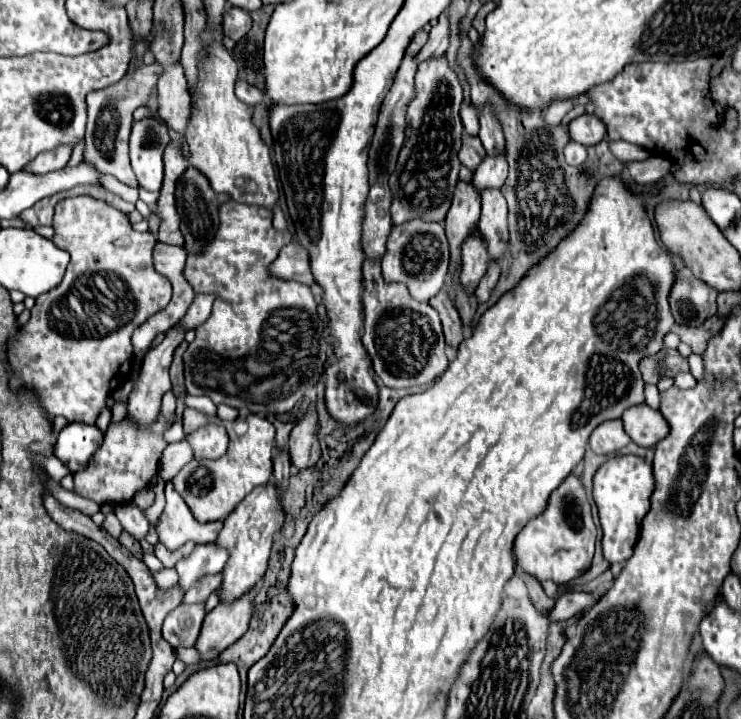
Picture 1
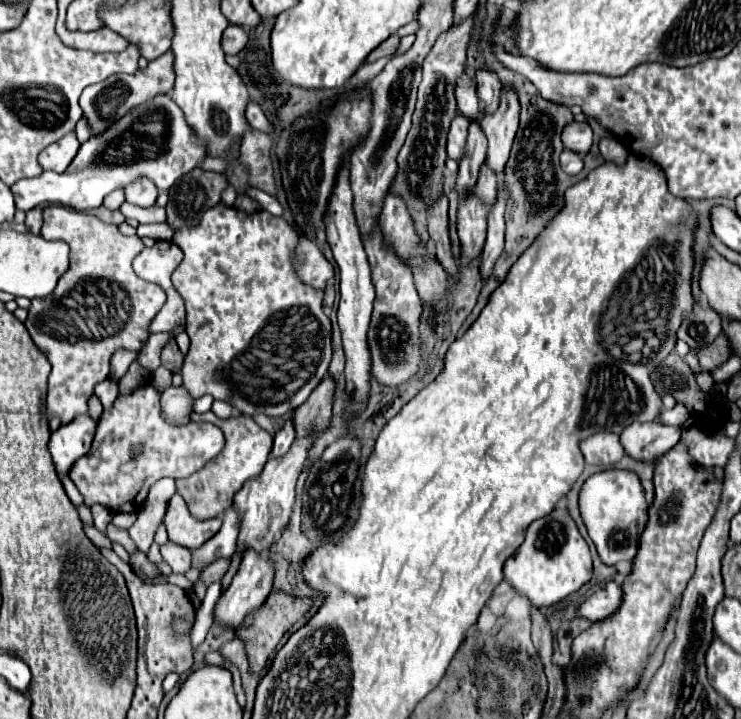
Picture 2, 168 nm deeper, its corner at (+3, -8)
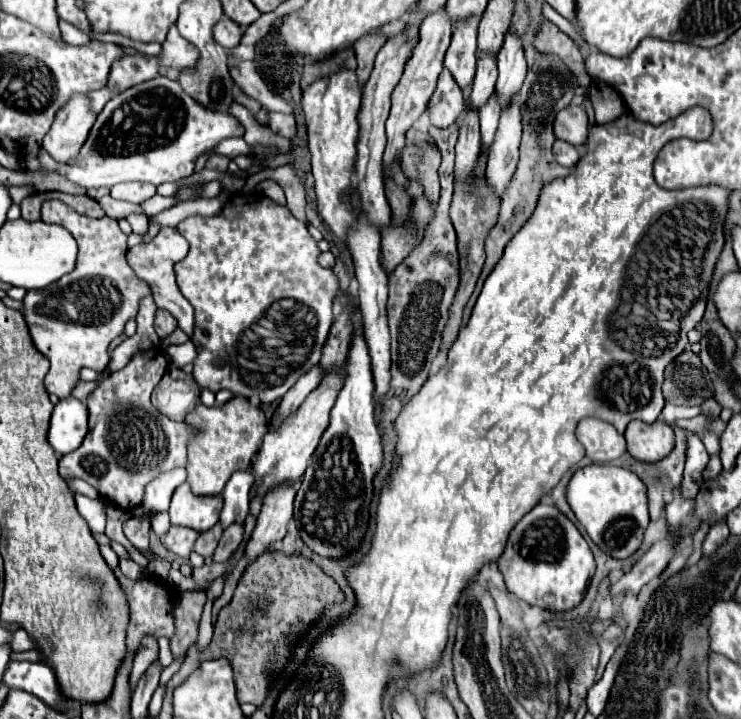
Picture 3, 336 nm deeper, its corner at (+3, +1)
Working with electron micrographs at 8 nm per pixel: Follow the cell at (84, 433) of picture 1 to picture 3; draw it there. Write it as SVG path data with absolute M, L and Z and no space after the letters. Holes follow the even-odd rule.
M68 396L54 406L48 442L60 454L68 454L78 448L88 432L88 410L86 404Z

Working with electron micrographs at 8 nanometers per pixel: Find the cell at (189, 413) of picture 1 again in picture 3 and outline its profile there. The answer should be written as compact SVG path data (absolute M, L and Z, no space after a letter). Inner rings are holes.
M234 396L232 400L228 400L222 406L204 406L198 404L190 414L188 420L184 420L190 426L198 426L198 432L192 436L192 440L188 442L188 484L192 486L192 492L198 496L216 496L222 492L224 484L228 482L228 478L236 472L236 470L246 470L248 464L252 462L252 456L258 452L258 446L262 444L264 434L268 432L268 422L266 416L260 408L252 406L246 398L242 396Z

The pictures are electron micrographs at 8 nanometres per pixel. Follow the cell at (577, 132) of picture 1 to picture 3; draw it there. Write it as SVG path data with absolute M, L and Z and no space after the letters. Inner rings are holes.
M570 104L560 110L554 120L554 136L572 146L582 146L588 138L588 116L584 108Z

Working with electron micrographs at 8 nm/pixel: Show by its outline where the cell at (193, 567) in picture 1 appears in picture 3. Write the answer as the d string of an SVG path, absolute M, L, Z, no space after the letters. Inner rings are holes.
M234 472L224 486L224 508L220 514L220 524L226 528L232 522L244 522L248 514L248 492L252 488L252 472Z

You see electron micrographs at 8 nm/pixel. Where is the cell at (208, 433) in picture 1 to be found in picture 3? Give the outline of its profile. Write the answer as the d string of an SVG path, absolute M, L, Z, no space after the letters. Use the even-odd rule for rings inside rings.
M152 348L152 352L140 352L140 356L132 356L124 370L112 372L96 390L88 396L88 412L90 412L90 430L80 444L80 448L64 454L60 458L60 476L76 476L94 486L102 498L112 502L122 510L134 510L144 500L144 488L160 474L178 466L186 466L186 444L190 434L194 432L186 422L172 422L164 414L160 414L152 402L150 394L160 382L168 368L168 360L162 348Z

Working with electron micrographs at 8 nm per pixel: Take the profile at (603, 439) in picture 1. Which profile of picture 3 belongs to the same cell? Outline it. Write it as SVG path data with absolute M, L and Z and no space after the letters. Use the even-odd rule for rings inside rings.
M584 418L576 428L576 438L584 446L586 456L594 464L604 464L620 458L626 452L624 436L600 418Z

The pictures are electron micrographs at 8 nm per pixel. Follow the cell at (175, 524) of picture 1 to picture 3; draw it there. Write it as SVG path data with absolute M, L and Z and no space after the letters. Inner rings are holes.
M184 482L174 490L168 512L172 524L206 532L218 522L220 510L222 510L222 496L196 496Z

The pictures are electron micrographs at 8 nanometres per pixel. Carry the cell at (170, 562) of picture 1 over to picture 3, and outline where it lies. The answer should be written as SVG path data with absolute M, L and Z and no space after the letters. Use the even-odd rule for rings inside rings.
M170 526L170 530L168 530L160 540L162 540L162 544L164 544L170 552L174 552L174 554L178 554L178 556L182 556L182 558L188 558L190 552L192 552L192 546L194 546L194 542L196 542L196 538L198 538L198 532L192 530L192 528Z

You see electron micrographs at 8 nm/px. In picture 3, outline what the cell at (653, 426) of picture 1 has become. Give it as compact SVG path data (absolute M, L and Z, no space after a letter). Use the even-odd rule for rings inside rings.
M634 420L632 424L628 424L624 438L630 456L640 462L662 460L674 448L672 428L658 420L652 424Z

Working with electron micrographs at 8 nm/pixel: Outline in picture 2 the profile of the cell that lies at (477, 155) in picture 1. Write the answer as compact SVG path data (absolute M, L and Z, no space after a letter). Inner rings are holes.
M460 113L454 117L448 133L448 157L454 161L460 161L466 153L466 139L468 139L468 125L470 121L462 117Z

